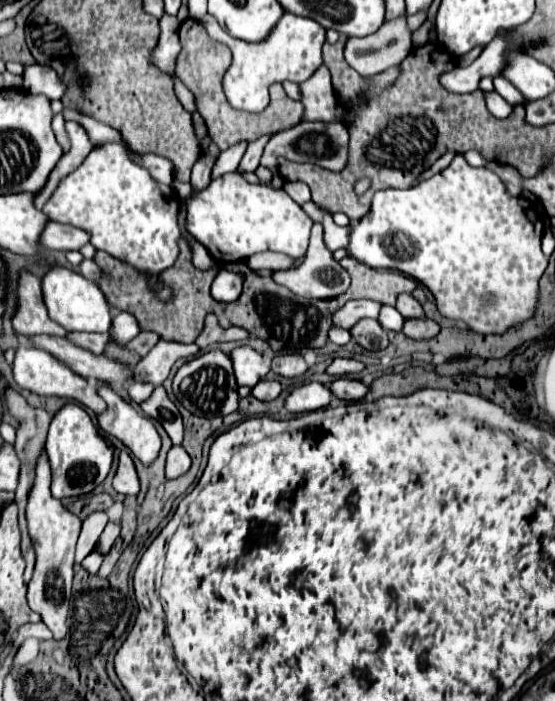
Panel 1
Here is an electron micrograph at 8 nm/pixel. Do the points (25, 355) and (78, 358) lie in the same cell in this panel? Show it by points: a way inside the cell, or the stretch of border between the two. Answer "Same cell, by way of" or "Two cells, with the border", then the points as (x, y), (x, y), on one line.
Two cells, with the border (24, 342), (49, 352), (57, 360), (71, 368), (72, 371), (83, 376), (83, 378), (97, 382)

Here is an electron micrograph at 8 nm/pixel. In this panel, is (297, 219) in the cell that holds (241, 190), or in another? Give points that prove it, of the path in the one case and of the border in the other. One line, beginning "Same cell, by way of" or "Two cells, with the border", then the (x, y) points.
Same cell, by way of (288, 224)

